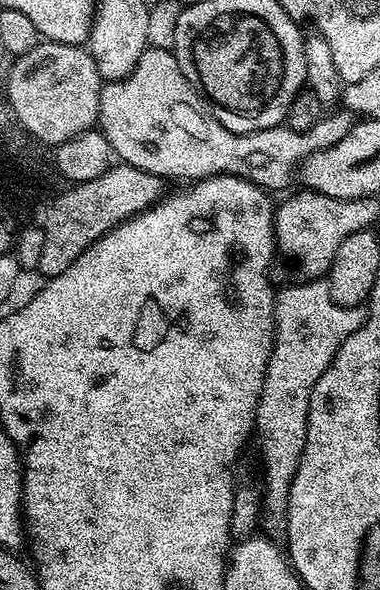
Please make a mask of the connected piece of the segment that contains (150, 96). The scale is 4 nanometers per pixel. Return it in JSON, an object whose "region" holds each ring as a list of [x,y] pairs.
{"region":[[[149,46],[139,63],[126,77],[114,82],[103,82],[100,93],[100,113],[97,126],[104,137],[112,145],[115,156],[125,166],[144,169],[153,175],[159,175],[163,181],[170,179],[186,179],[197,181],[213,175],[235,175],[255,183],[267,192],[285,192],[290,178],[295,178],[302,163],[312,153],[320,153],[320,149],[328,149],[336,145],[336,141],[344,141],[353,129],[356,119],[350,111],[339,109],[323,114],[322,119],[312,125],[312,129],[294,131],[285,125],[260,129],[252,133],[236,133],[224,125],[212,113],[210,104],[199,95],[198,90],[184,77],[180,65],[176,61],[173,50]]]}

